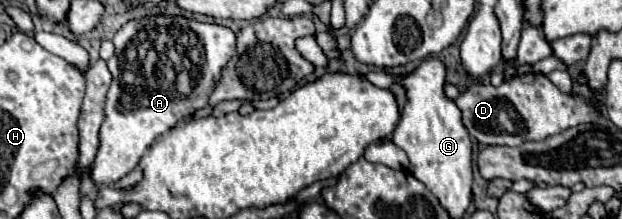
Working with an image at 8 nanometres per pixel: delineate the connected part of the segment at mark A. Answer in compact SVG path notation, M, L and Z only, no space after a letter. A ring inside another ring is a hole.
M149 16L131 20L115 34L113 44L115 54L107 60L113 80L105 100L105 120L99 128L99 150L89 172L89 178L97 188L109 188L125 178L131 170L135 170L141 156L153 144L153 136L157 138L165 134L179 120L207 106L209 94L215 88L215 80L219 78L223 64L227 64L235 54L235 34L229 28L203 24L181 16Z

